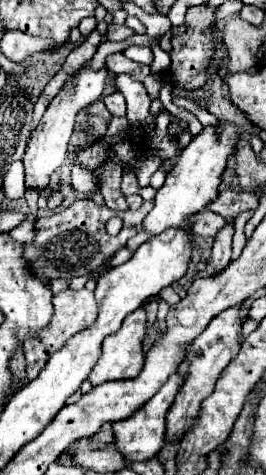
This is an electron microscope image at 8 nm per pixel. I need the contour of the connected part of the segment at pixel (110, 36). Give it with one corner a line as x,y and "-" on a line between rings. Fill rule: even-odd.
109,24
107,28
107,40
125,40
129,36
133,36
135,32
131,28
127,28
125,24
123,26
117,26
117,24

